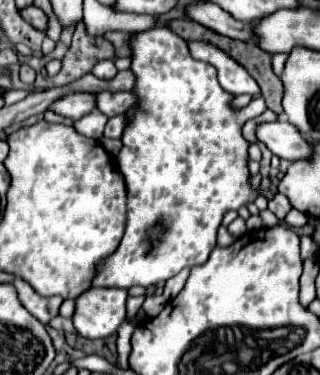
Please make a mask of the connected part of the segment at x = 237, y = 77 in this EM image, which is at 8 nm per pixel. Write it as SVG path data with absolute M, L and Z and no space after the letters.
M188 43L188 49L194 59L206 61L216 67L218 81L228 93L232 95L250 93L254 97L260 95L260 87L254 81L254 77L242 65L234 63L234 59L230 59L230 55L226 55L220 47L214 47L210 43Z

